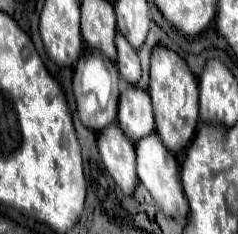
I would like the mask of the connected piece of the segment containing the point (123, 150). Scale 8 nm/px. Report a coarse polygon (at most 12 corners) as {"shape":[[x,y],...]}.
{"shape":[[113,123],[97,135],[109,175],[131,195],[139,181],[133,141]]}

